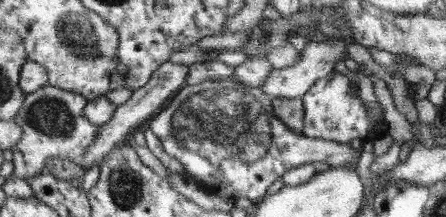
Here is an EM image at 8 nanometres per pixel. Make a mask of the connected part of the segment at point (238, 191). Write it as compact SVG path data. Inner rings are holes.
M233 75L210 78L203 84L183 86L167 106L151 119L149 128L163 141L165 151L183 164L185 172L189 171L188 176L207 184L208 192L219 190L219 194L231 198L262 198L287 171L302 164L315 161L327 162L332 167L343 167L345 164L354 164L356 167L359 164L361 150L351 148L349 143L309 139L303 133L293 133L281 118L275 116L272 101L261 90L261 86L245 86Z

